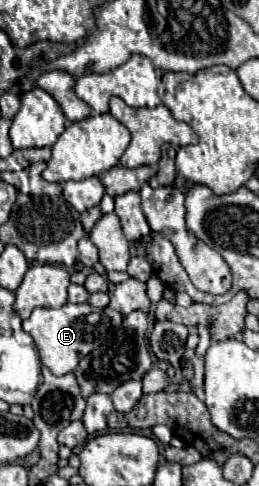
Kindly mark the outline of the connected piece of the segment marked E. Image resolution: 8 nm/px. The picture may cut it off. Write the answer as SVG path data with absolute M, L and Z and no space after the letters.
M65 303L61 307L33 309L31 317L23 321L23 331L33 337L41 355L41 363L49 367L53 375L65 375L71 373L85 355L111 339L113 333L121 329L123 321L125 315L117 313L111 307L93 309L93 305L89 303Z

